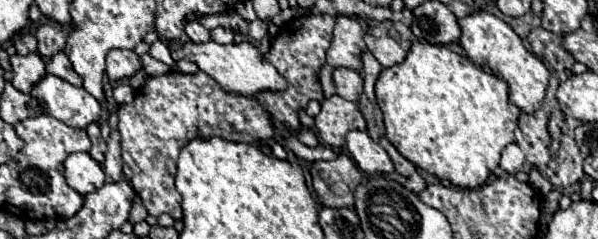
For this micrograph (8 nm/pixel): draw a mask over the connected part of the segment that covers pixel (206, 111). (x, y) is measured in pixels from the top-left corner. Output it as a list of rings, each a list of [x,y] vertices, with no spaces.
[[[170,71],[160,77],[148,77],[130,105],[118,107],[118,131],[122,135],[124,177],[132,183],[150,215],[168,213],[172,219],[182,219],[178,191],[174,189],[174,173],[178,153],[186,141],[194,139],[234,139],[236,133],[250,133],[250,143],[270,139],[274,135],[270,115],[256,99],[230,97],[222,93],[206,73],[184,75]]]

